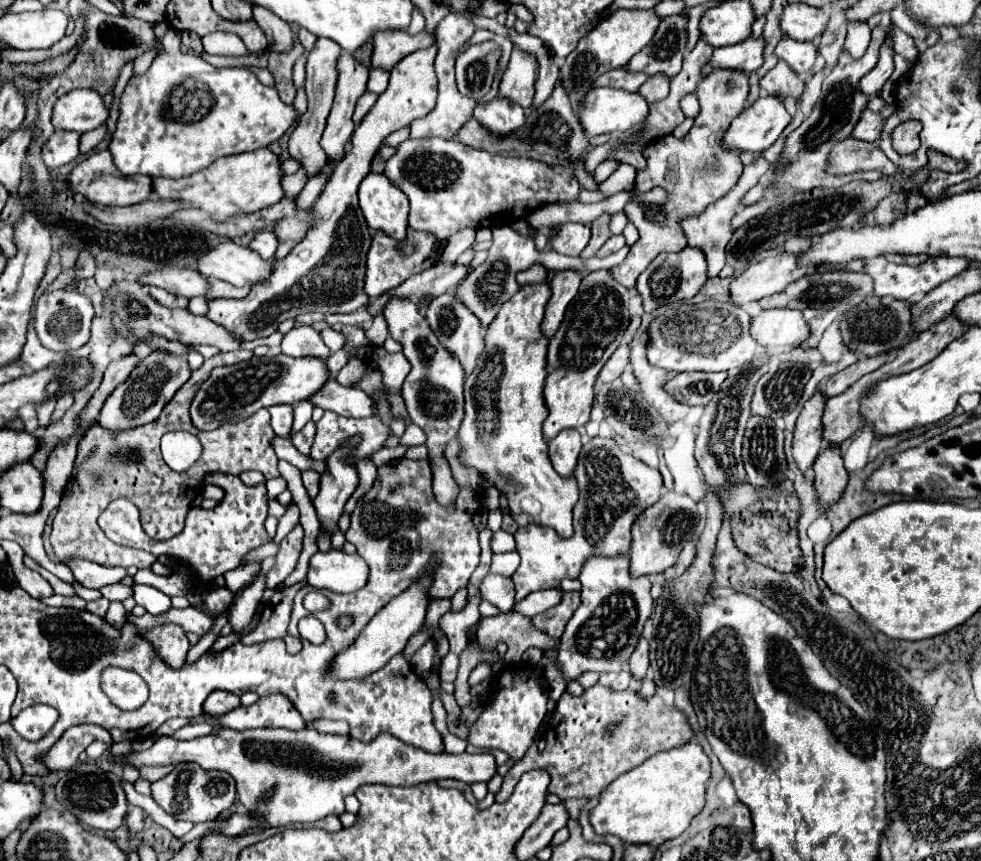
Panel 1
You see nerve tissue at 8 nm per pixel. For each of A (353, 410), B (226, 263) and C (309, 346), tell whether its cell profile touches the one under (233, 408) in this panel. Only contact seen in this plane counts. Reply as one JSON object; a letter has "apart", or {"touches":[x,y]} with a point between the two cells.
{"A":{"touches":[321,388]},"B":"apart","C":{"touches":[304,355]}}

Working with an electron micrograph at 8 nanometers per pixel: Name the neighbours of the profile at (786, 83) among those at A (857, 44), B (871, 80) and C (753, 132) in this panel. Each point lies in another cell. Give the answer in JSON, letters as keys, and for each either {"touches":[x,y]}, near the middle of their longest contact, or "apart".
{"A":"apart","B":"apart","C":{"touches":[775,94]}}

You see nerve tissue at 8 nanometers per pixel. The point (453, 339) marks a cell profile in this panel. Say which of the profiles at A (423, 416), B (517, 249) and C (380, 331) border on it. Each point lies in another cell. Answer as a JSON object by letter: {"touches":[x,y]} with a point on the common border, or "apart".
{"A":{"touches":[444,345]},"B":{"touches":[469,309]},"C":"apart"}

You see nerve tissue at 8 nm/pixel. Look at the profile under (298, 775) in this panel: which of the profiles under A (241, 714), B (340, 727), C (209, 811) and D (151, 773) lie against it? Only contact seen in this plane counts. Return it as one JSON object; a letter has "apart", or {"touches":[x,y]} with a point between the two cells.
{"A":{"touches":[264,728]},"B":{"touches":[326,734]},"C":{"touches":[213,769]},"D":{"touches":[156,765]}}

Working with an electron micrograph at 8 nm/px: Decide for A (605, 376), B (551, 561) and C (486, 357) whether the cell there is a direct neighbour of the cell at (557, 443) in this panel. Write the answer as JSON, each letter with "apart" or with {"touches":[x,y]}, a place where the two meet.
{"A":"apart","B":{"touches":[578,457]},"C":{"touches":[553,466]}}

